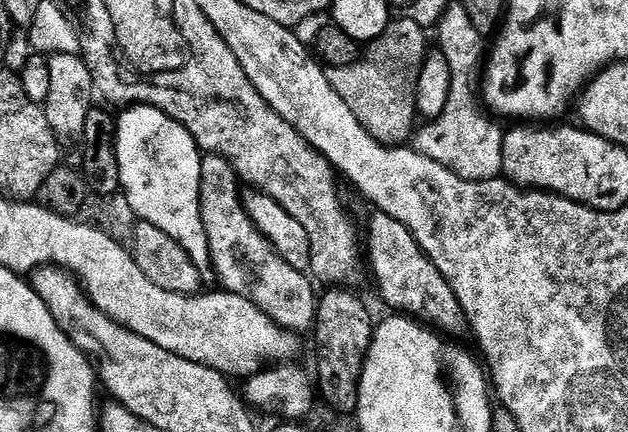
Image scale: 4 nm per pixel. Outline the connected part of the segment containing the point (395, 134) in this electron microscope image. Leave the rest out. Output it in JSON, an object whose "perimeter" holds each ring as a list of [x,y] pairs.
{"perimeter":[[[396,19],[380,37],[367,44],[357,62],[339,68],[338,95],[362,129],[381,146],[403,146],[413,136],[417,81],[427,52],[426,37],[419,23]]]}

